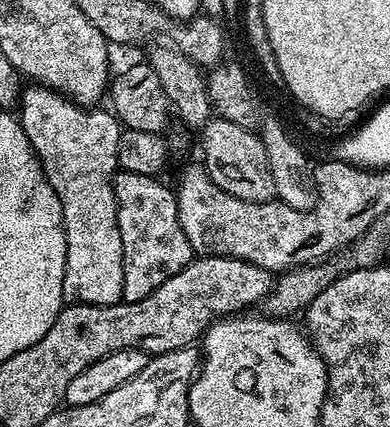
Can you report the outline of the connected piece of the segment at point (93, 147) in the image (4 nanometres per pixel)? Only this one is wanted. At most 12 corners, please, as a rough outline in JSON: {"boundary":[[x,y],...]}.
{"boundary":[[31,84],[17,117],[61,200],[64,299],[123,301],[121,123]]}

